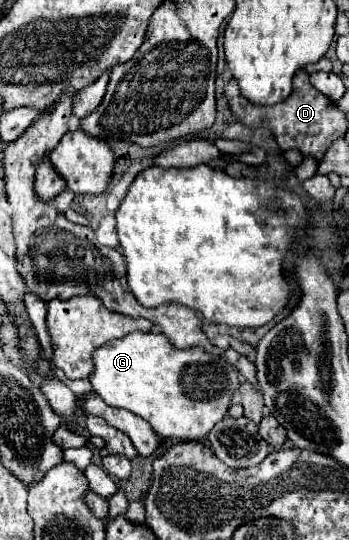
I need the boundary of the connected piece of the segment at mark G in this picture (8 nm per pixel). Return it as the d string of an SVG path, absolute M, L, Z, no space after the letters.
M131 332L125 338L111 340L93 352L93 372L89 382L93 390L113 408L123 408L141 416L151 424L155 434L163 440L181 438L181 440L201 440L211 432L211 428L227 416L229 400L239 384L237 372L227 364L227 360L211 358L211 354L195 350L177 350L167 342L159 332Z

